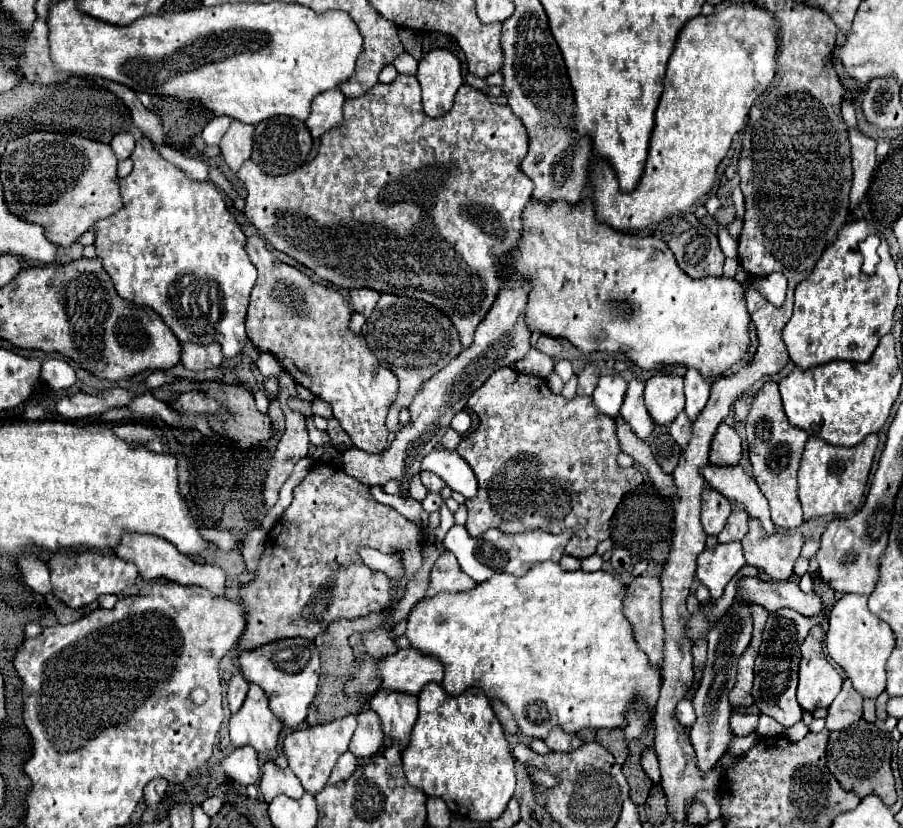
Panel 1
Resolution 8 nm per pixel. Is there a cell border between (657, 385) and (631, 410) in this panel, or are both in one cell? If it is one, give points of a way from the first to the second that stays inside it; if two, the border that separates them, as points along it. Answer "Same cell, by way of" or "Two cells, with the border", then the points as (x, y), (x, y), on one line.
Two cells, with the border (644, 381), (646, 408), (647, 411), (650, 413), (651, 419), (654, 419), (655, 425)

